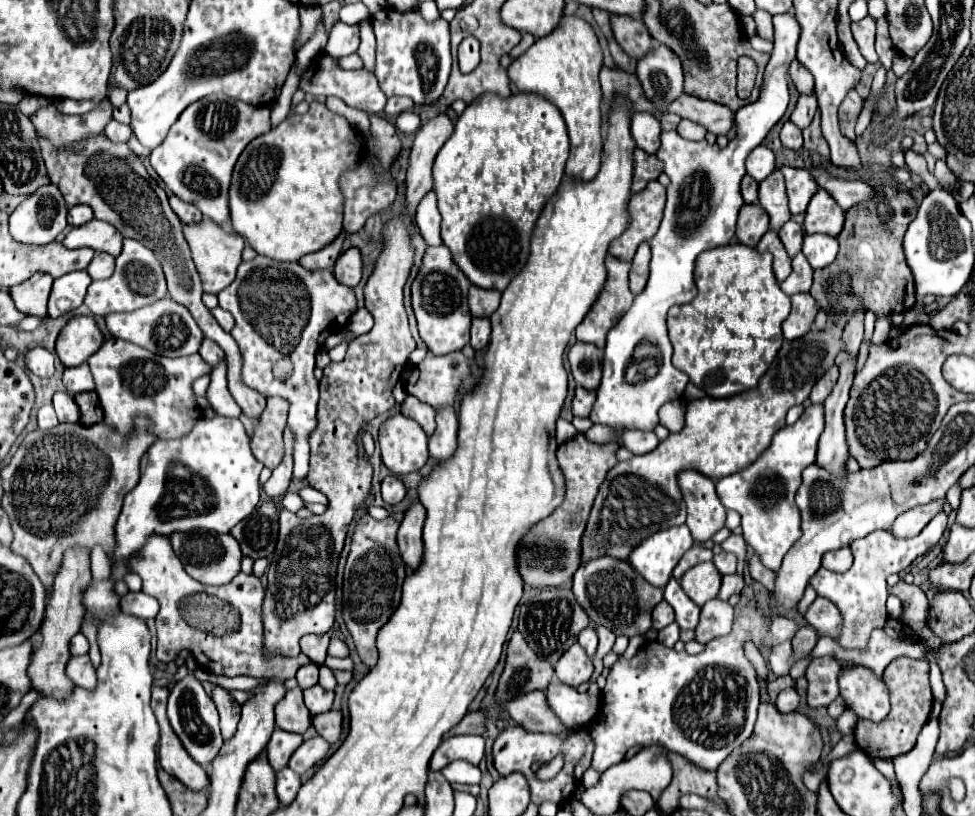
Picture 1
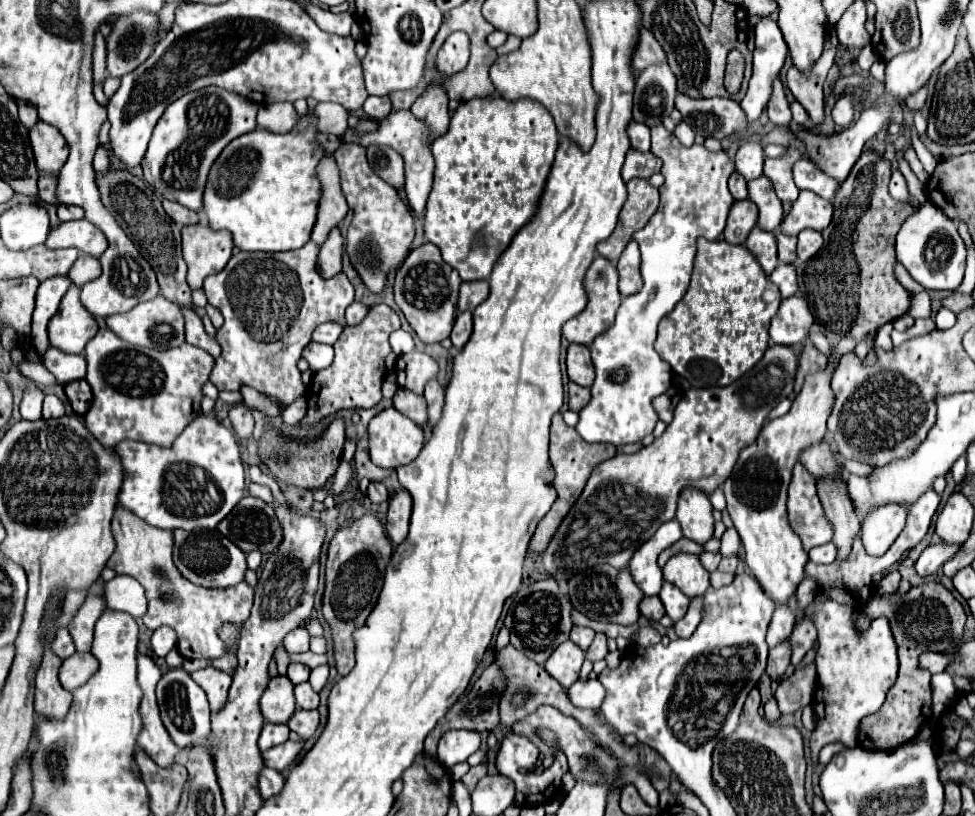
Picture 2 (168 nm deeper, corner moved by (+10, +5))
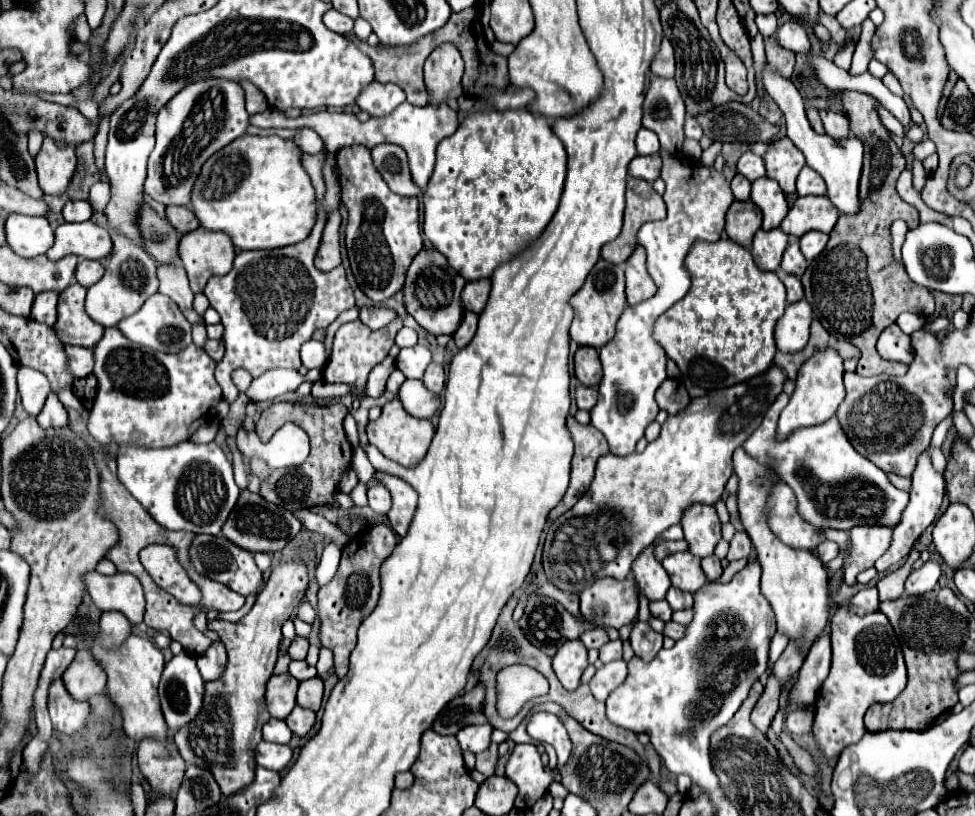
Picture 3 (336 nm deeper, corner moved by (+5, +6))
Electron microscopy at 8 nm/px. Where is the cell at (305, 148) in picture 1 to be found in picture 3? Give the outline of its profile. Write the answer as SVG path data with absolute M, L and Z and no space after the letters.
M242 135L224 149L216 151L204 165L192 187L190 209L200 225L210 231L222 231L232 239L236 249L276 249L296 241L304 241L316 221L316 197L308 173L302 163L302 149L278 135L252 137Z

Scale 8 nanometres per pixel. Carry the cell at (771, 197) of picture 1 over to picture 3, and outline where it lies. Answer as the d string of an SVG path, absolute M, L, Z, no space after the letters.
M762 177L756 183L752 183L750 199L762 211L762 217L764 217L762 229L764 231L780 227L782 219L788 213L788 203L786 203L784 191L780 189L780 185L776 185L776 181Z

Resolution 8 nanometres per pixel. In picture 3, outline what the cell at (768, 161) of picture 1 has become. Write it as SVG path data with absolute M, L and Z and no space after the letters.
M746 151L746 153L738 159L738 173L744 175L748 181L756 181L756 179L764 177L764 175L766 175L766 169L764 169L762 157L754 155L752 151Z

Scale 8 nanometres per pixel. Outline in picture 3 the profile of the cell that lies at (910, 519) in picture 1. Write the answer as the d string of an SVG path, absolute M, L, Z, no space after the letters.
M860 525L850 531L852 553L848 565L844 565L844 579L848 585L856 585L856 575L864 569L874 567L874 563L886 553L892 541L890 527L870 527Z

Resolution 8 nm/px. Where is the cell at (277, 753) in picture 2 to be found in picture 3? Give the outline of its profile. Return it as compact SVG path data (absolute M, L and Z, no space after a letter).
M260 741L260 745L256 747L256 763L260 767L282 771L290 763L290 759L292 759L292 749L288 745Z

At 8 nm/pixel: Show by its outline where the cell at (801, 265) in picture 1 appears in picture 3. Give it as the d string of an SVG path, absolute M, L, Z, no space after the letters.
M778 269L776 273L778 273L778 277L782 279L782 283L786 285L786 303L790 305L790 303L800 301L800 299L804 297L804 291L802 291L802 283L800 283L800 279L794 277L794 275L784 273L782 269Z

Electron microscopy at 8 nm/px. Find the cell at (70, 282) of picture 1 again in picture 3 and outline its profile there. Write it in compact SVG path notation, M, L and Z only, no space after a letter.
M44 291L44 293L36 295L30 317L34 321L46 323L46 325L54 325L56 323L56 301L58 301L58 293L56 291Z

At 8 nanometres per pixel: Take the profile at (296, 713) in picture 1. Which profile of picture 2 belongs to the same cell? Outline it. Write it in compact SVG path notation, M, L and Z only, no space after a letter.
M275 676L269 680L261 696L263 718L271 724L287 724L291 714L297 710L293 698L293 684L287 676Z

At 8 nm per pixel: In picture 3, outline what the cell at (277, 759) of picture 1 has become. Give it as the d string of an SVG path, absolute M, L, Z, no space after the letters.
M270 719L264 725L262 733L264 733L264 741L272 741L272 743L290 743L290 737L292 737L292 731L280 719Z

